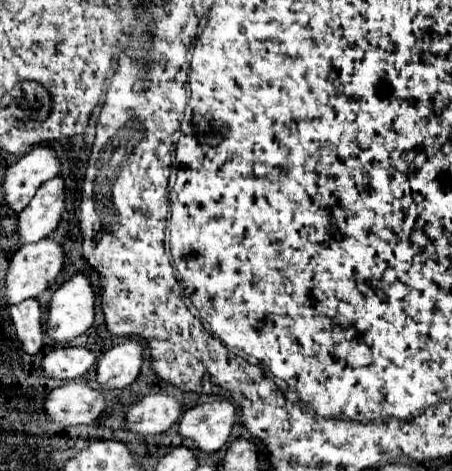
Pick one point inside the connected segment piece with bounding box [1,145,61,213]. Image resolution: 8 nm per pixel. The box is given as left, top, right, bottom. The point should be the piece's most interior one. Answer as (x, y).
(22, 180)

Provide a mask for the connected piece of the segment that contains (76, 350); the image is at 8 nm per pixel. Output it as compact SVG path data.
M59 347L45 351L41 369L49 379L71 381L85 375L93 363L95 355L85 347Z

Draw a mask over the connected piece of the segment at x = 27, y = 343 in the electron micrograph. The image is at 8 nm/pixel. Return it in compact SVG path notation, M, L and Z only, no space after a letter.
M27 299L9 307L9 319L15 329L15 337L27 355L37 355L43 349L41 311L35 299Z

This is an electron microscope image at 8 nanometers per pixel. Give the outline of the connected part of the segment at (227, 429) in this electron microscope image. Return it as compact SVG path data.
M221 399L187 409L179 421L177 433L191 439L203 453L213 453L227 445L233 423L235 407L227 399Z

